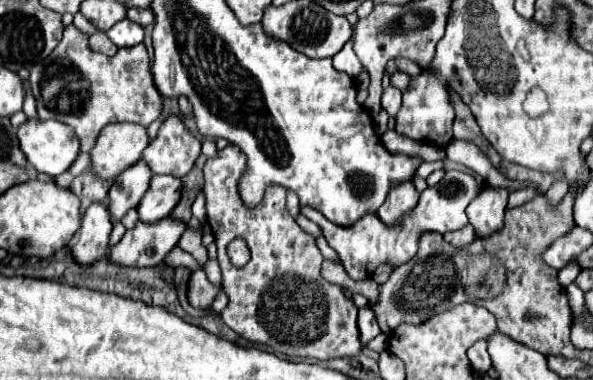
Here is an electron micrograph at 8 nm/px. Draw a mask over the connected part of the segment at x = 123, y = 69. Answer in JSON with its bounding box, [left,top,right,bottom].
[29,24,163,152]

